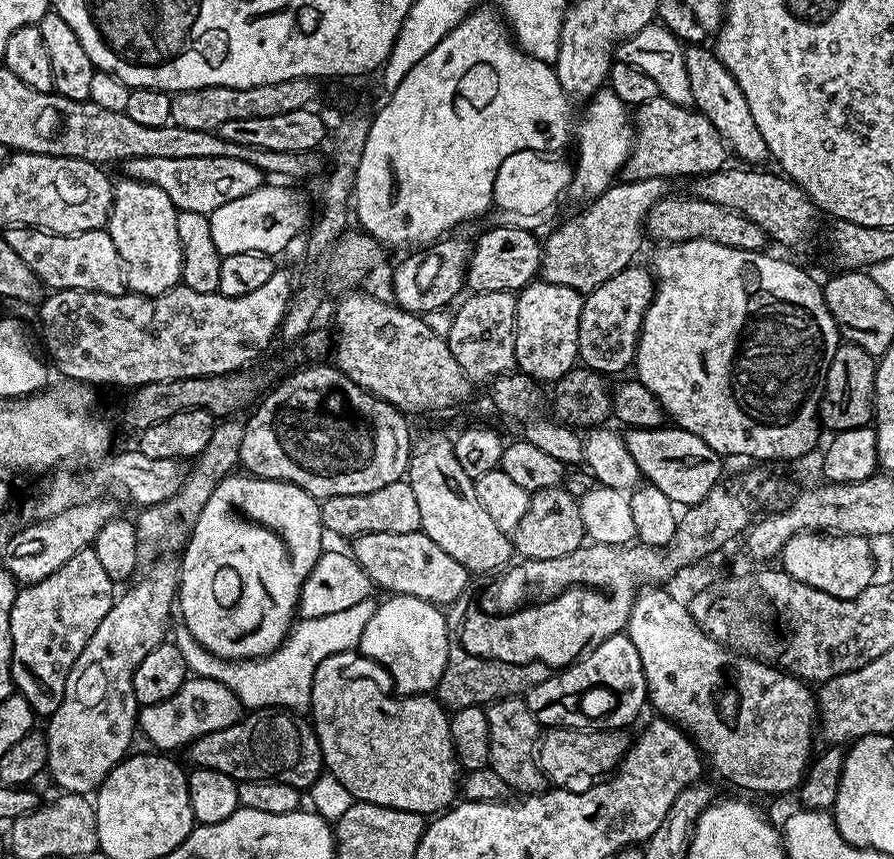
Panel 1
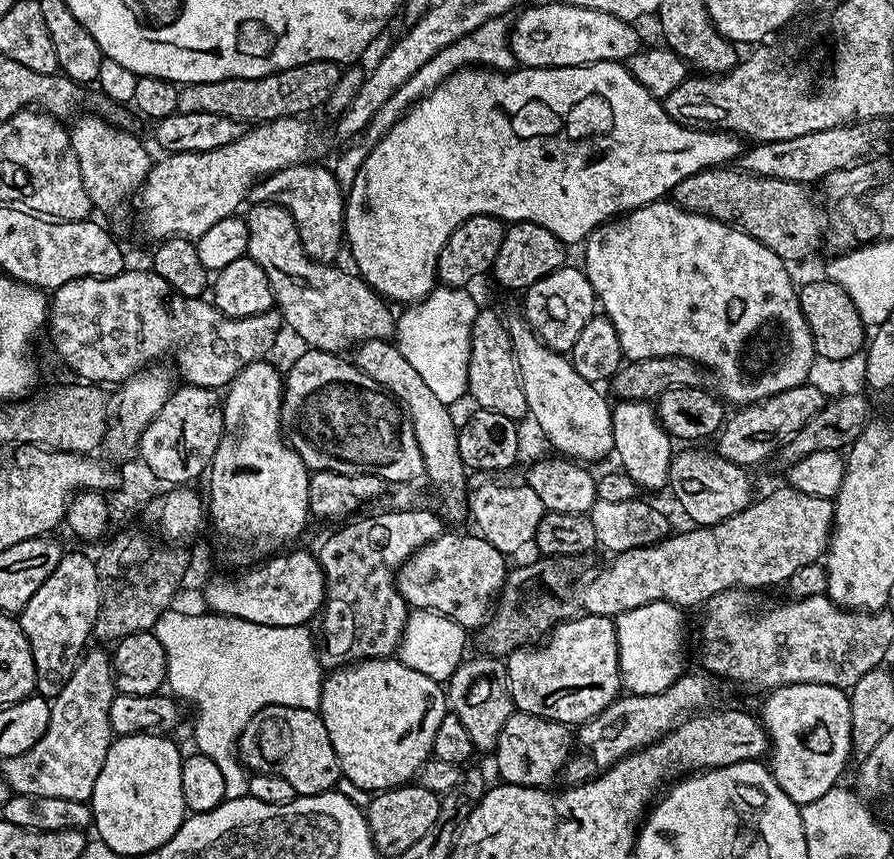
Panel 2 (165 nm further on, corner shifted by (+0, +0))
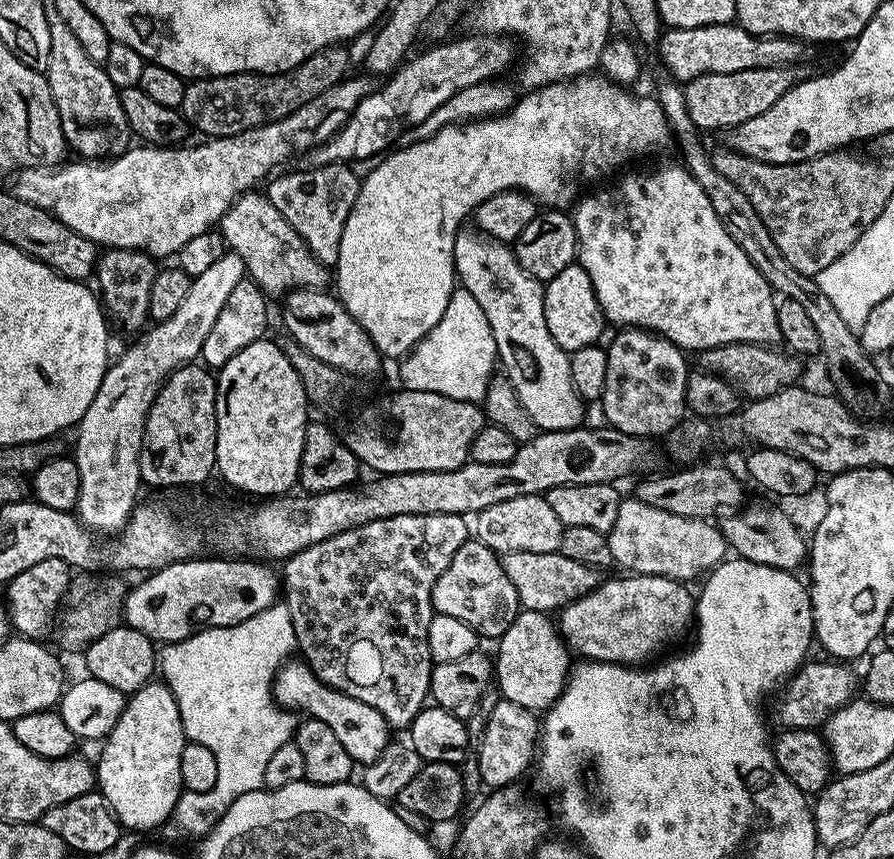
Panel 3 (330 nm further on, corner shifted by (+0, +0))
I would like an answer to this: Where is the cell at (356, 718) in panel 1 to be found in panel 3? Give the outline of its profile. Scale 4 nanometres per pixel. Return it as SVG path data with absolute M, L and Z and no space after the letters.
M289 659L277 670L272 681L272 699L285 710L301 708L311 719L326 722L326 726L334 730L338 742L346 746L346 754L350 754L357 765L373 763L390 743L388 723L382 714L378 714L378 710L374 710L374 706L366 706L366 702L358 702L358 698L350 698L344 692L329 688L308 669L303 659Z

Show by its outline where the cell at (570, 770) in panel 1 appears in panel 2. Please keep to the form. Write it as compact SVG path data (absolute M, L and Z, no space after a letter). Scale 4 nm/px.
M513 711L496 739L494 755L496 768L500 771L499 779L506 784L547 785L547 780L554 779L563 769L573 744L574 736L569 725L544 716L531 716L528 712Z

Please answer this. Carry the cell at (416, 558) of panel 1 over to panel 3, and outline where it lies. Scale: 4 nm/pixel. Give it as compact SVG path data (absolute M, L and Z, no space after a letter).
M470 538L458 546L458 554L442 570L442 578L432 591L432 606L439 615L458 618L466 622L477 634L477 637L492 636L498 638L514 622L517 612L521 611L518 590L514 590L501 557L492 548L487 548L482 541Z

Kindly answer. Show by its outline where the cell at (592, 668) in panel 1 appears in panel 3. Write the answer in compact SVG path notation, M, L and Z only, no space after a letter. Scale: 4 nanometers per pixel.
M521 610L498 637L497 644L500 645L494 655L494 683L500 689L501 697L518 702L518 706L537 714L551 708L563 694L570 675L570 649L564 643L553 617L543 612Z

